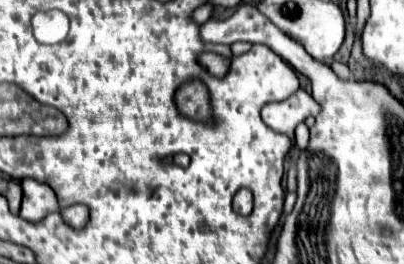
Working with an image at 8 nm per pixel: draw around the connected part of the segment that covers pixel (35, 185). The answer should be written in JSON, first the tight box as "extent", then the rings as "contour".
{"extent":[19,179,59,221],"contour":[[[23,179],[23,203],[19,215],[27,221],[41,221],[45,215],[59,209],[57,197],[51,187],[35,179]]]}

